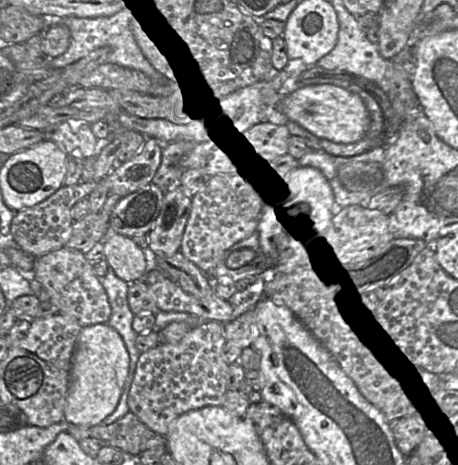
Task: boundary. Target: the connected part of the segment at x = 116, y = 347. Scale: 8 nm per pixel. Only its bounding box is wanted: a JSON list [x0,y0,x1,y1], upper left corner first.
[64,323,130,426]

